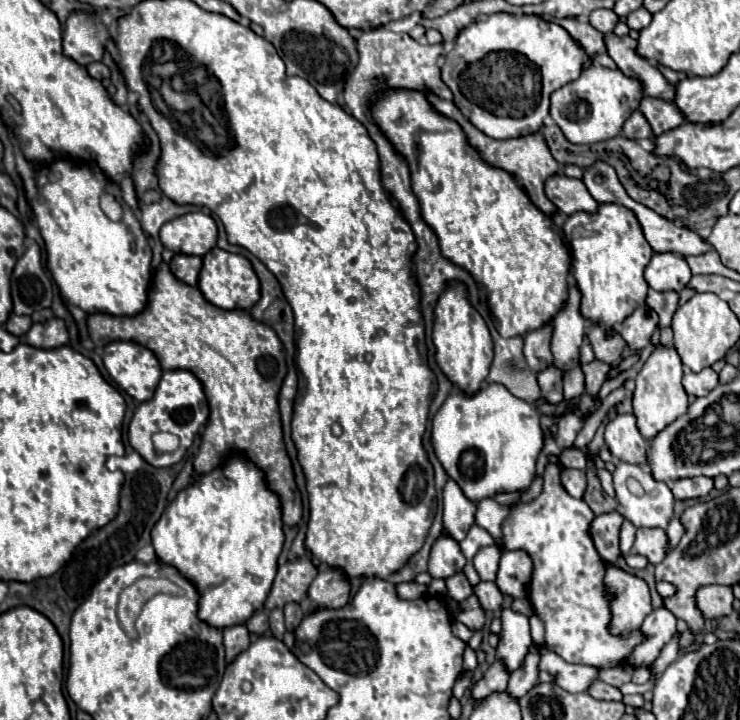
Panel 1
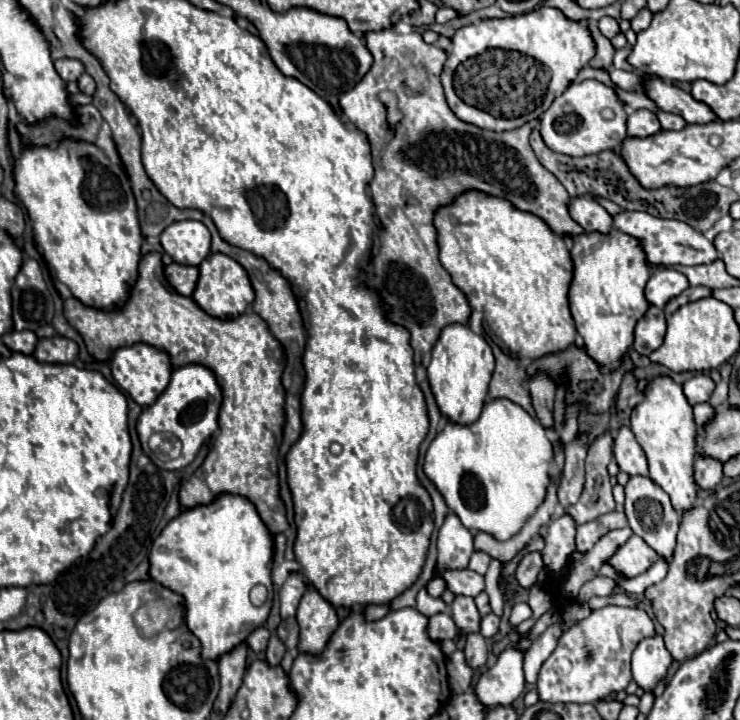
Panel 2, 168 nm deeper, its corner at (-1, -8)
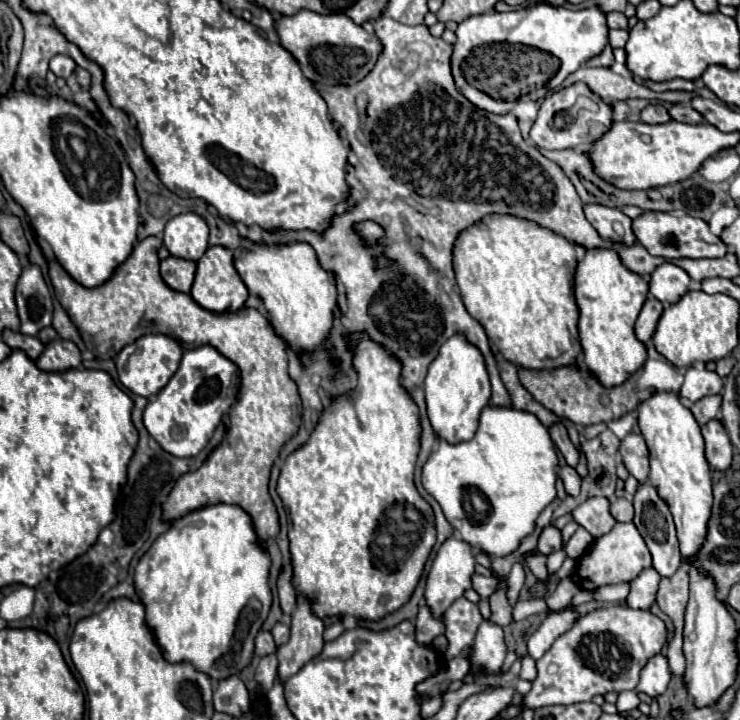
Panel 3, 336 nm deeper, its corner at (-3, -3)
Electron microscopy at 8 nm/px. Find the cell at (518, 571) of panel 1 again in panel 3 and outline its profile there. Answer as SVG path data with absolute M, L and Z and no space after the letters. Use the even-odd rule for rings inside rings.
M546 525L538 537L538 551L544 555L550 555L552 551L562 549L562 531L556 525Z

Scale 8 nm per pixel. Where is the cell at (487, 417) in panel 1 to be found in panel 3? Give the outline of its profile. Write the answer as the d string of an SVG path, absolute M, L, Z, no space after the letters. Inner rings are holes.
M488 405L480 415L480 425L472 441L458 445L438 441L422 469L422 485L440 503L448 523L462 541L490 557L508 557L520 547L524 537L534 533L538 515L554 501L556 465L558 457L550 433L534 415L512 407Z

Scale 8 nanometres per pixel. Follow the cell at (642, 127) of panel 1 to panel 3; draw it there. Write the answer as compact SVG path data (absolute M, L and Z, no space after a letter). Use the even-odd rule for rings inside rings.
M648 105L640 113L640 121L644 123L668 123L672 117L668 115L668 109L662 105Z

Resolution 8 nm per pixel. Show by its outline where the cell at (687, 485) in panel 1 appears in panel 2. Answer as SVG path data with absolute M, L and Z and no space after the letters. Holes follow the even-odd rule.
M698 456L694 460L694 482L700 490L714 490L722 480L722 464L712 458Z

